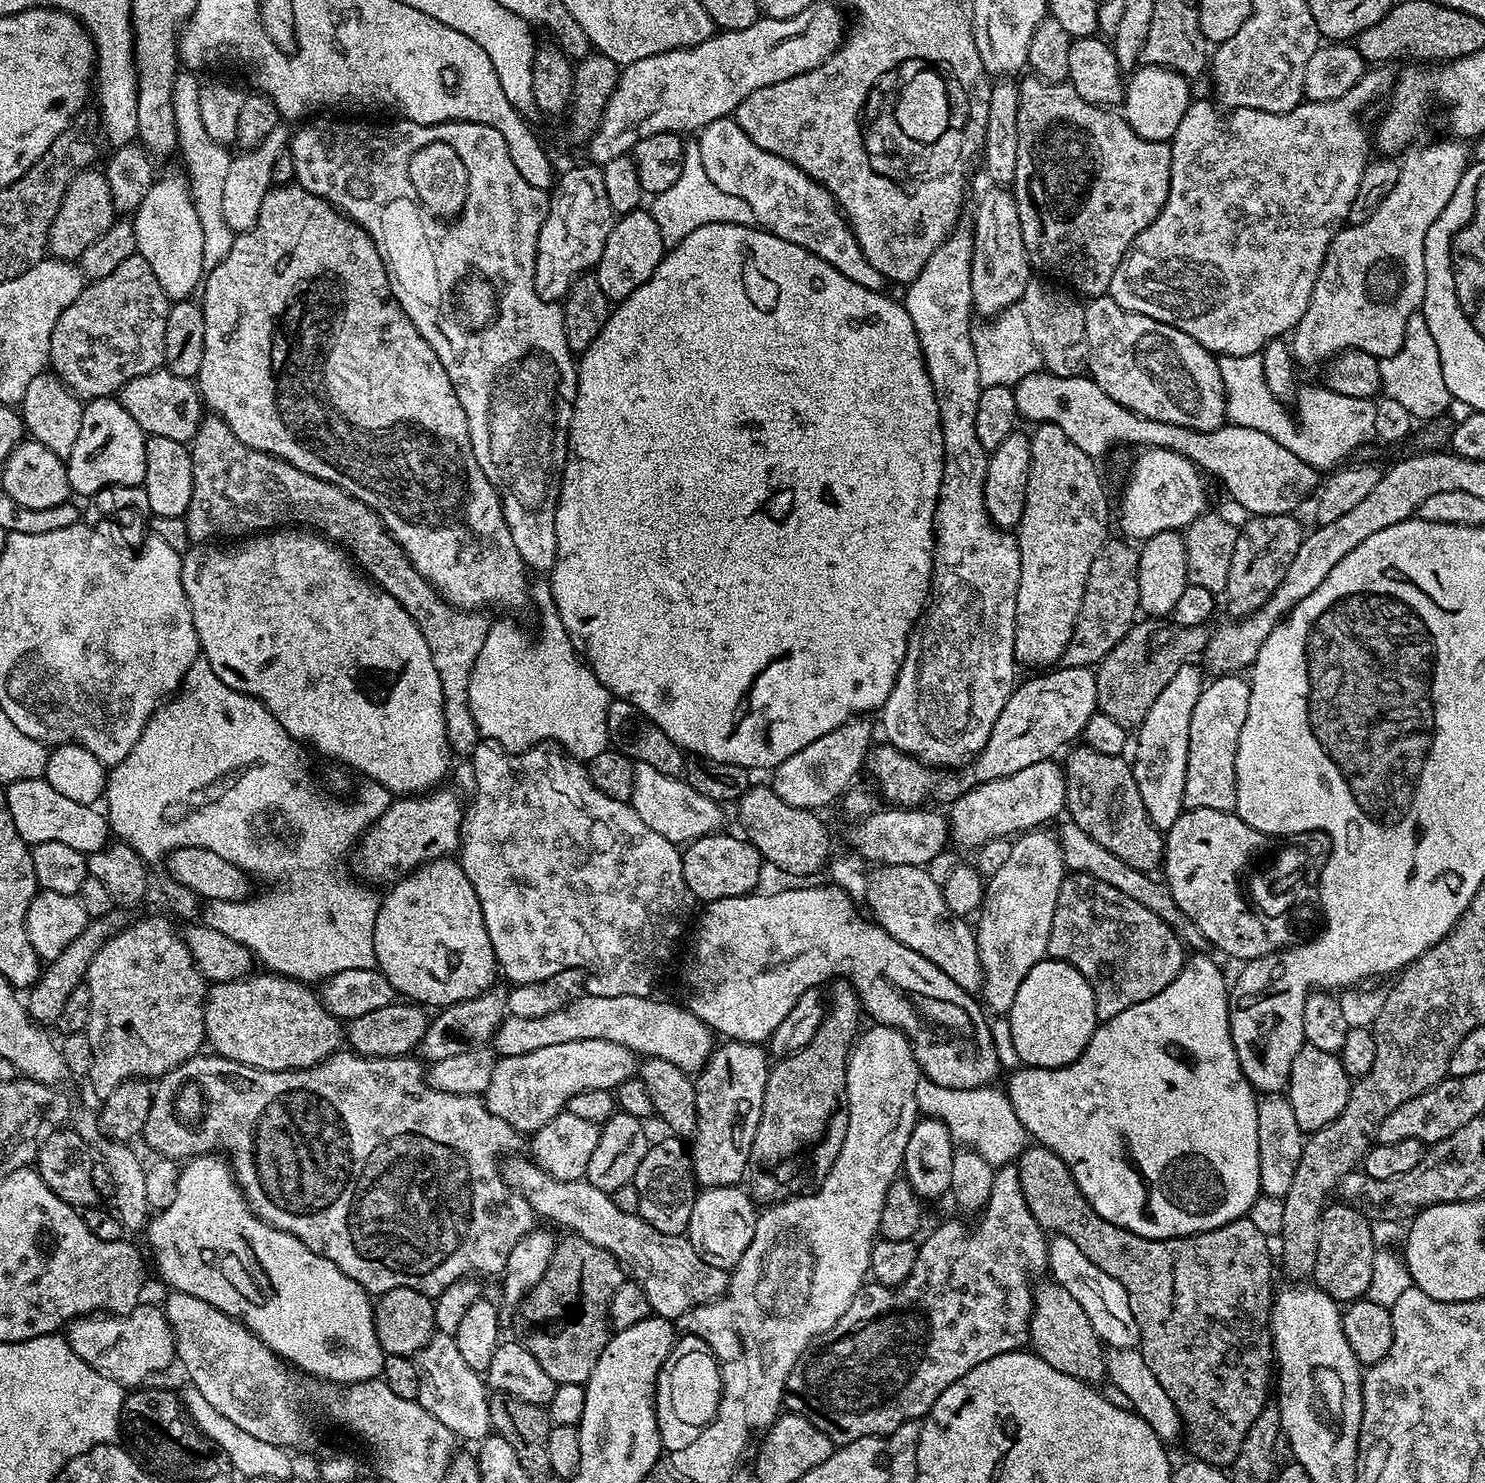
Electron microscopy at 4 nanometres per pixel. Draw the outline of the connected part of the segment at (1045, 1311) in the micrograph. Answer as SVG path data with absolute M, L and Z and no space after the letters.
M1055 1282L1037 1283L1032 1293L1032 1317L1028 1323L1028 1338L1031 1351L1041 1356L1054 1370L1070 1374L1085 1382L1103 1381L1105 1345L1101 1344L1086 1313L1078 1306L1078 1301Z

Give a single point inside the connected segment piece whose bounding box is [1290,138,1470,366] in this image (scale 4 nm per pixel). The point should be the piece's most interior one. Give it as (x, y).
(1373, 280)

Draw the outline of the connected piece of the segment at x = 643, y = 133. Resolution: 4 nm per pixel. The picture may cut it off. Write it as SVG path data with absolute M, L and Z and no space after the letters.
M814 2L802 14L794 14L794 18L761 18L754 26L746 26L746 30L733 32L717 31L710 39L693 48L675 48L662 54L654 54L650 58L642 58L633 64L623 65L618 86L606 106L600 119L600 125L587 141L588 156L593 165L602 166L610 162L610 158L618 158L631 153L632 147L642 138L650 138L650 134L663 132L699 133L708 123L715 119L731 117L737 106L754 90L762 90L762 86L774 86L774 82L786 82L786 78L794 78L803 72L822 66L840 49L846 35L844 16L836 4L820 4Z

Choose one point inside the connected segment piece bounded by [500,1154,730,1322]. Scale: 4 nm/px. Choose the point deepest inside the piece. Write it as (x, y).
(674, 1279)

